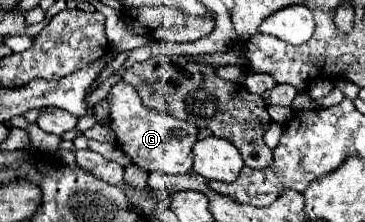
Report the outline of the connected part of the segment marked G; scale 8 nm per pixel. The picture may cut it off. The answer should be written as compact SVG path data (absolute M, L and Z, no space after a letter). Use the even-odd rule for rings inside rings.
M117 82L109 94L111 100L111 110L109 110L109 122L107 126L115 132L119 148L131 158L133 164L139 168L145 168L147 172L151 170L161 170L165 174L187 174L191 170L191 150L193 144L197 142L197 126L191 126L187 122L181 122L173 116L167 116L163 112L153 112L151 108L143 106L139 94L135 94L135 88L125 82ZM181 128L187 136L187 140L173 140L173 130Z

